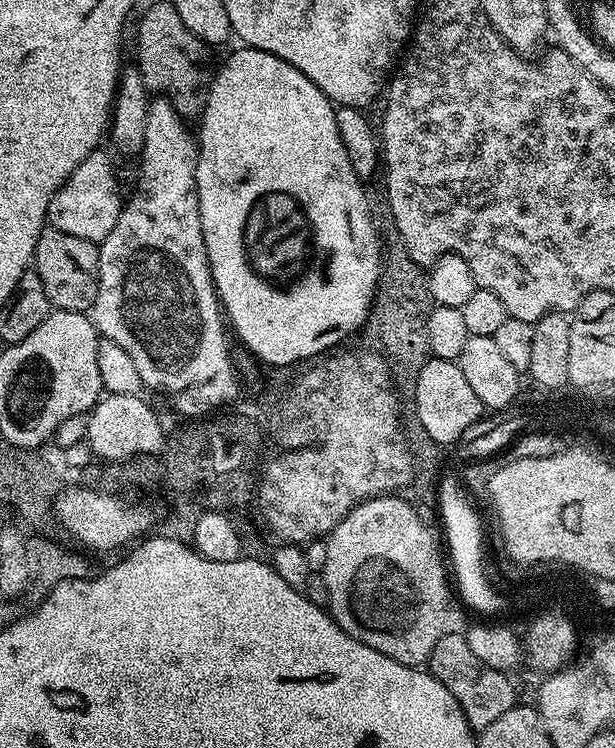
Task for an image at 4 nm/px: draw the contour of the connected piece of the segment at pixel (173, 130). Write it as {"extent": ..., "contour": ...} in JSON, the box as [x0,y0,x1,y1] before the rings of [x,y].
{"extent":[90,99,236,412],"contour":[[[149,99],[146,138],[138,157],[140,177],[136,180],[132,197],[123,201],[114,230],[99,241],[98,298],[94,298],[90,315],[93,326],[103,339],[118,342],[118,346],[130,354],[145,389],[164,392],[163,399],[171,405],[176,404],[183,412],[202,412],[231,399],[236,385],[228,365],[230,348],[226,317],[216,295],[202,234],[196,189],[198,140],[193,129],[191,132],[184,124],[187,124],[185,117],[174,110],[169,100]]]}

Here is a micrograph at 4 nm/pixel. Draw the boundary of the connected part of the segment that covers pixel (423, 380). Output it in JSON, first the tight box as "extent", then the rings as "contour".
{"extent":[416,358,486,446],"contour":[[[435,358],[425,360],[418,374],[416,409],[418,418],[422,418],[422,426],[426,426],[426,434],[430,434],[430,438],[434,438],[434,442],[441,446],[454,443],[480,415],[485,415],[486,412],[478,394],[474,394],[474,389],[466,383],[459,363],[455,360]]]}

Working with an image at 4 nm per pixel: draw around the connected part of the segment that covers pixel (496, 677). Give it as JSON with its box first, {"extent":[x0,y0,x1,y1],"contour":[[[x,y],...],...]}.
{"extent":[427,630,518,730],"contour":[[[449,630],[444,633],[442,638],[438,638],[438,646],[434,646],[427,667],[432,676],[438,678],[438,682],[442,682],[442,686],[446,686],[446,690],[450,690],[450,694],[454,694],[454,698],[458,698],[468,719],[468,725],[473,730],[486,728],[518,704],[516,688],[508,681],[509,677],[482,662],[470,650],[466,636],[460,632],[458,634],[455,630]]]}

